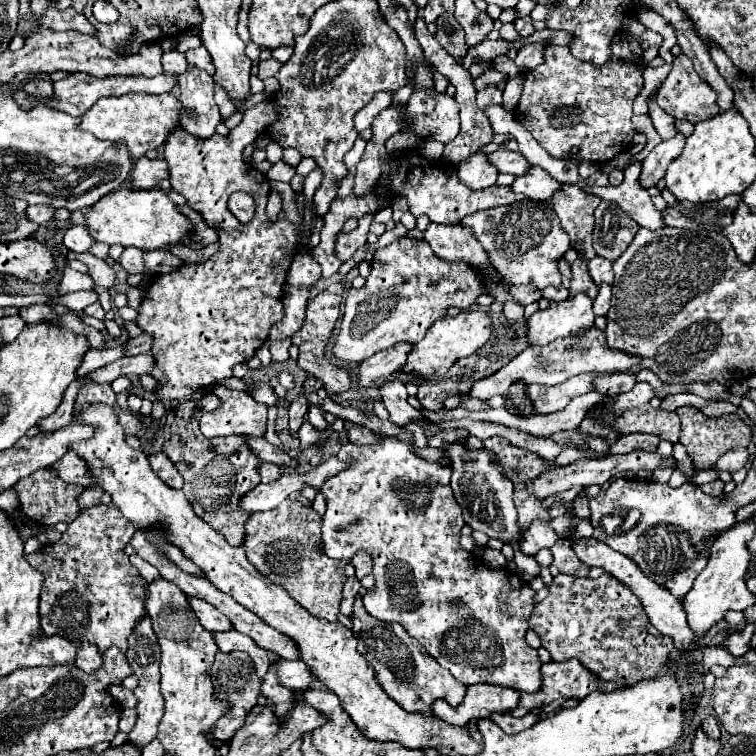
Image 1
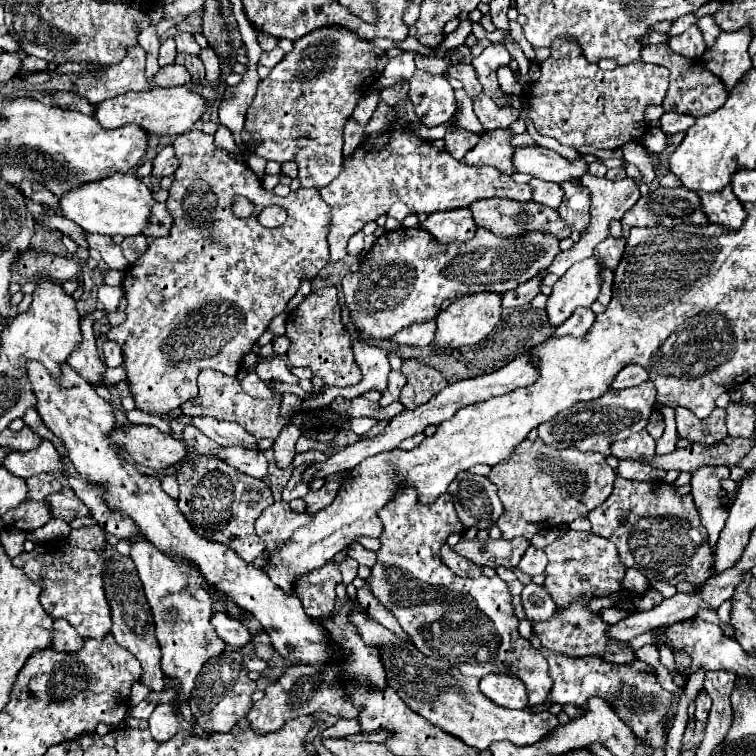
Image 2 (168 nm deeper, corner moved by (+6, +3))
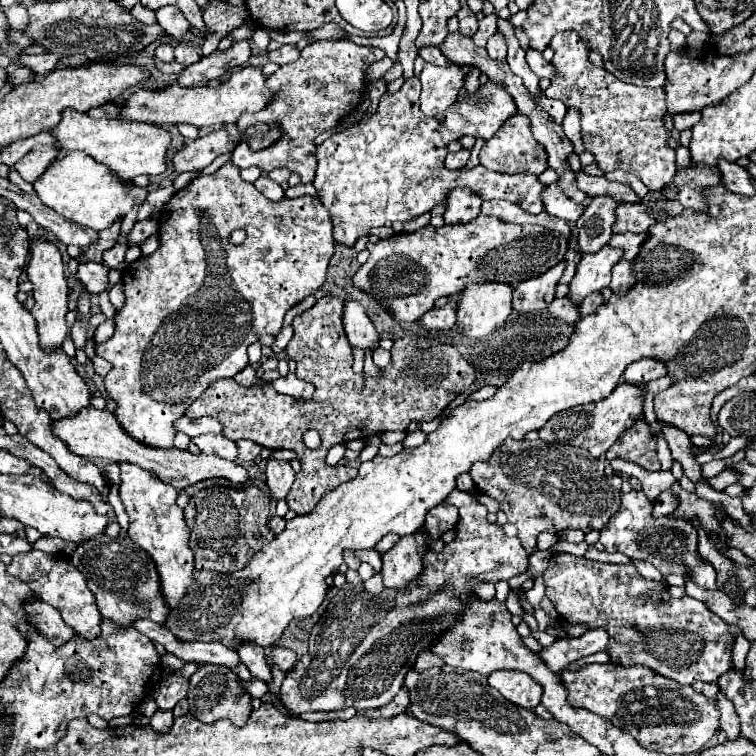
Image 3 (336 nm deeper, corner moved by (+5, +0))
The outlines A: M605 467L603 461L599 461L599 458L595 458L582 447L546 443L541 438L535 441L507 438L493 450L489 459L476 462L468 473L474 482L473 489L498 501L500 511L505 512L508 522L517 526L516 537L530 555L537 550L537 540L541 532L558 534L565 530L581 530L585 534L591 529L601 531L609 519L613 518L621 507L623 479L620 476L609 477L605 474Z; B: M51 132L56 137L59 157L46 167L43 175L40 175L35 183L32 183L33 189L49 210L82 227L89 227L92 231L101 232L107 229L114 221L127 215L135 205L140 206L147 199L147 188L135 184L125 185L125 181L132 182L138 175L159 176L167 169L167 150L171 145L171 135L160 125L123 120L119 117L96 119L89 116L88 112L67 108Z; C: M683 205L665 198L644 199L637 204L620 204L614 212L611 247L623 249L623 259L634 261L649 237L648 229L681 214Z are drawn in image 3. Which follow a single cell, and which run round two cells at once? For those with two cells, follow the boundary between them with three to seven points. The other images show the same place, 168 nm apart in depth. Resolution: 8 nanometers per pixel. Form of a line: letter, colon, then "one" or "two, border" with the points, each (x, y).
A: one
B: two, border (59, 157), (70, 150), (81, 150), (108, 166), (124, 182)
C: two, border (647, 233), (628, 231), (612, 234)

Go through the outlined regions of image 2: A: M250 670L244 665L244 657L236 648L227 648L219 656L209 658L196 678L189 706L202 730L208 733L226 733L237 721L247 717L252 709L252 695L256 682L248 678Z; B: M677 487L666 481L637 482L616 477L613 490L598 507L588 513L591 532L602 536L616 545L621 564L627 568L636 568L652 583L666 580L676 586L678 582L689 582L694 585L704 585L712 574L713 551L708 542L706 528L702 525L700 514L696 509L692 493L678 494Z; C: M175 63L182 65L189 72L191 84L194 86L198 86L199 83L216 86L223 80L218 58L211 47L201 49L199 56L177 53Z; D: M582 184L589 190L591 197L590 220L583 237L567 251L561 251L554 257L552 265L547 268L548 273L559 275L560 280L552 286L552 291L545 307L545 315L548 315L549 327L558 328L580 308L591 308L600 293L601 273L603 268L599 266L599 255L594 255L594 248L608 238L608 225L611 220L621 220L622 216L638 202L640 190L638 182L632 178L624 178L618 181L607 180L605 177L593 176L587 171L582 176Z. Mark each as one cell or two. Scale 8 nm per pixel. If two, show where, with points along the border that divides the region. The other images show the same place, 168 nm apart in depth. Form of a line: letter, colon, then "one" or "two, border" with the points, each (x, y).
A: one
B: one
C: two, border (199, 56), (204, 66), (205, 82)
D: two, border (593, 255), (575, 262), (560, 275)

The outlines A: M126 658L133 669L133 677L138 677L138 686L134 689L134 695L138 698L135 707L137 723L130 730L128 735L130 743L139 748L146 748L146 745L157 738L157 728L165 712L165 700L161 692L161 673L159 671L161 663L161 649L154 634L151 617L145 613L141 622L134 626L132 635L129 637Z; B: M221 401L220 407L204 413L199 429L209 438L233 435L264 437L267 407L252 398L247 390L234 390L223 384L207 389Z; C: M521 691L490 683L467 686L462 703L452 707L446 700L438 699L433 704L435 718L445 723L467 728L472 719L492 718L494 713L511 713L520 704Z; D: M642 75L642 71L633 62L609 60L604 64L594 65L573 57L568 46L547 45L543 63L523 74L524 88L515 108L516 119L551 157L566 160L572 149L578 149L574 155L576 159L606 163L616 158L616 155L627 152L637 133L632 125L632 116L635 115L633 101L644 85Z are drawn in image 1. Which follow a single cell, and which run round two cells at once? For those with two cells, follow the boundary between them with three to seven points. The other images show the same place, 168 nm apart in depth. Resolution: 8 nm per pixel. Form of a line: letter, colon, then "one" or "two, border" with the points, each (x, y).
A: one
B: one
C: one
D: one

